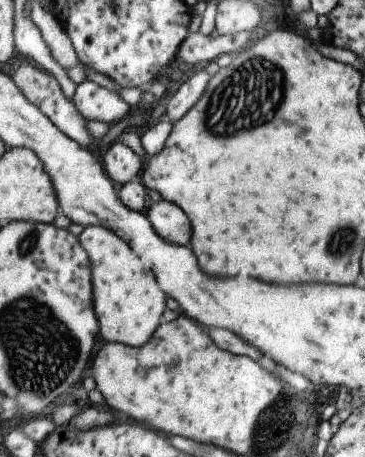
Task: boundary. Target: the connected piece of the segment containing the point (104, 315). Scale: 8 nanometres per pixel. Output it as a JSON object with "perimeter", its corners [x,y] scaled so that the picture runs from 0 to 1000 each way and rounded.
{"perimeter":[[[255,495],[219,512],[222,538],[244,554],[252,569],[255,606],[255,670],[260,687],[277,707],[277,731],[299,751],[337,751],[353,757],[397,757],[430,718],[441,713],[449,696],[452,670],[458,670],[458,643],[447,639],[447,626],[430,613],[425,597],[392,575],[370,571],[359,538],[326,521],[326,514],[299,499]]]}

